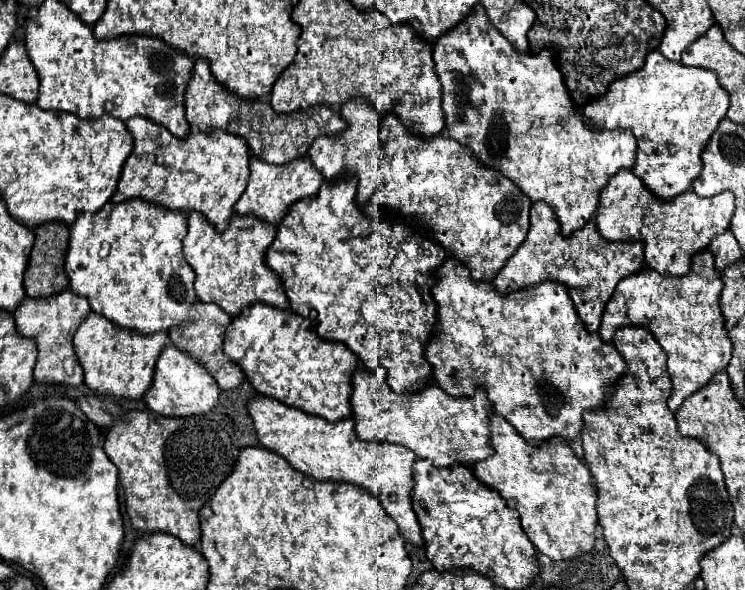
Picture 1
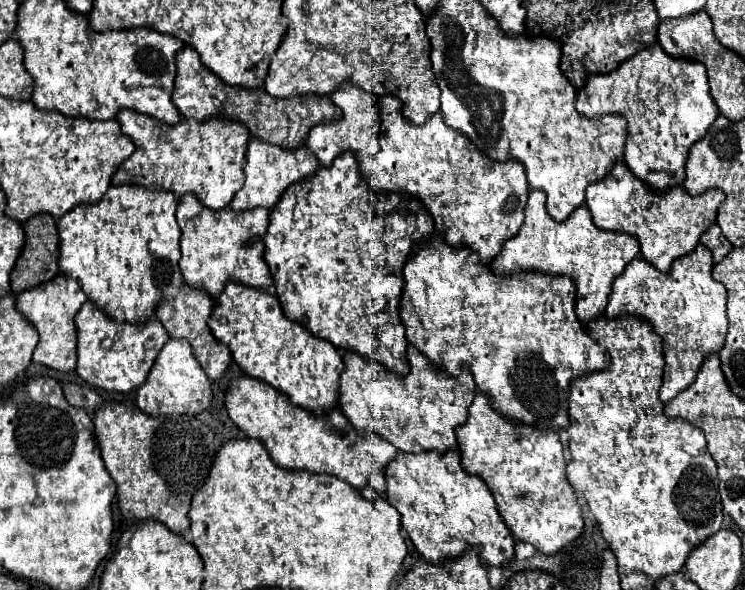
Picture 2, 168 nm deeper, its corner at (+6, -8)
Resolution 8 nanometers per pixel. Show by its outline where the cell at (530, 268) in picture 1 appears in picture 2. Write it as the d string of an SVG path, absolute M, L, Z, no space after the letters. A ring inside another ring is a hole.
M530 189L526 219L520 231L506 241L502 253L490 263L490 269L496 275L514 275L540 271L544 275L568 275L576 283L576 315L582 325L590 325L604 315L604 309L610 299L610 289L614 279L624 271L624 267L640 255L638 239L626 233L602 231L592 223L590 211L586 205L578 207L566 223L556 223L546 213L546 195L538 189Z

